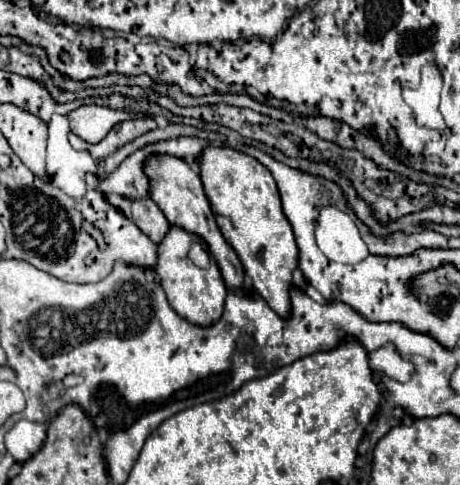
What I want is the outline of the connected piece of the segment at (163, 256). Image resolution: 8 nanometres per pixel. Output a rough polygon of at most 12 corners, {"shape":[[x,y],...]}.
{"shape":[[170,226],[156,272],[170,306],[208,326],[222,316],[226,284],[210,256],[206,270],[188,258],[206,242]]}

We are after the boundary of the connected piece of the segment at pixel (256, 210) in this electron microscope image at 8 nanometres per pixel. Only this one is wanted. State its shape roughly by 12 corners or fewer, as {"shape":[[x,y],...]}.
{"shape":[[206,146],[198,166],[222,236],[286,318],[298,246],[272,174]]}

